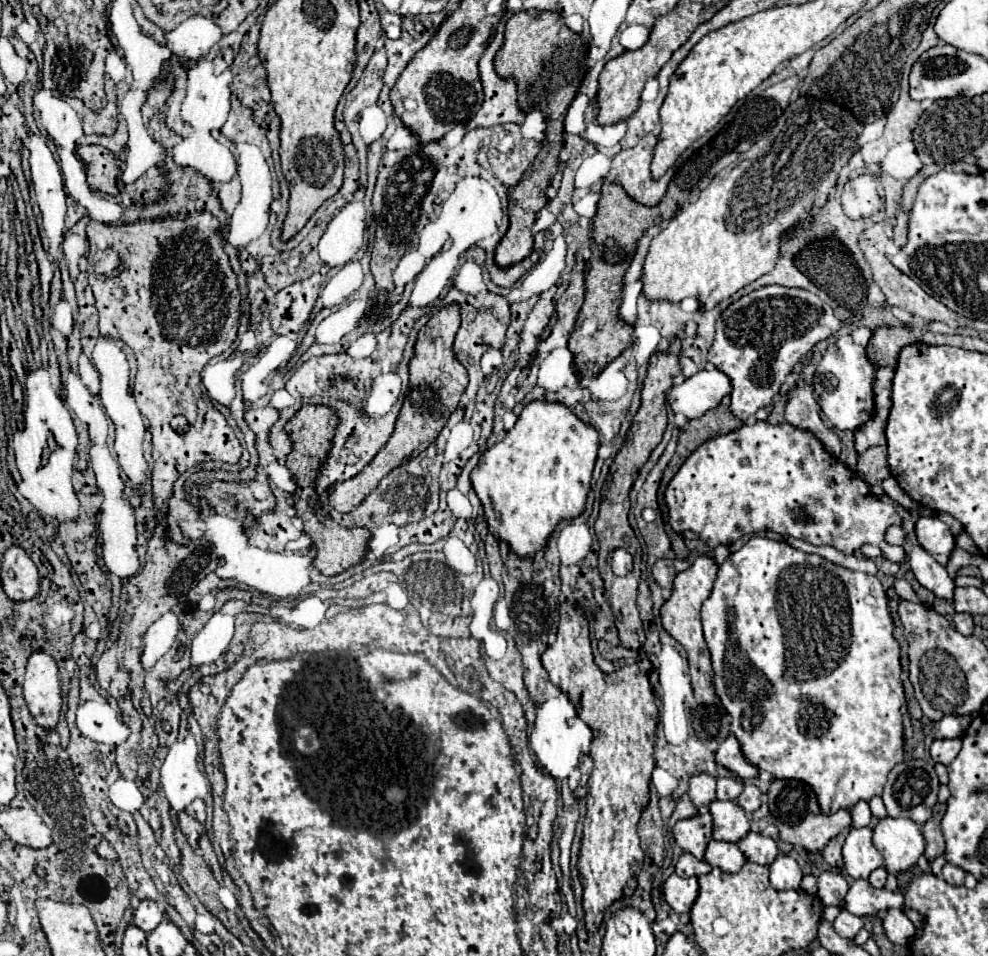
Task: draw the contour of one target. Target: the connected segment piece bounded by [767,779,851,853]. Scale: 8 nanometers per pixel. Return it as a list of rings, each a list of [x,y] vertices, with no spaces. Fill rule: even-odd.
[[[775,779],[767,791],[767,797],[769,797],[769,813],[771,813],[775,827],[779,829],[781,841],[791,843],[793,847],[803,847],[809,853],[819,853],[827,845],[829,839],[839,835],[843,829],[851,827],[847,809],[841,809],[835,815],[823,815],[819,811],[813,789],[805,787],[805,783]]]

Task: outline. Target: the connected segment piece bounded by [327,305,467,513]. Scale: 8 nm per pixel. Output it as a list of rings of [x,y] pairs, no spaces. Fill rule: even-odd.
[[[449,305],[443,307],[439,313],[435,313],[427,321],[427,325],[421,327],[415,343],[415,353],[409,361],[409,391],[397,415],[395,431],[389,443],[373,457],[373,463],[369,463],[361,473],[343,483],[335,483],[327,489],[329,505],[339,513],[353,511],[391,469],[399,467],[409,457],[415,457],[417,453],[427,449],[441,433],[449,415],[457,409],[459,399],[467,387],[467,371],[465,367],[461,367],[461,363],[457,363],[453,355],[453,339],[459,331],[459,323],[461,323],[459,307]]]

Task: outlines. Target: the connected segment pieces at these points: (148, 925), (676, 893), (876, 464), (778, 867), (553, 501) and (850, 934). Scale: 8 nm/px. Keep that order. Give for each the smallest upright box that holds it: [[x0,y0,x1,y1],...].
[[133,901,165,933],[663,873,699,917],[857,447,891,497],[769,855,803,891],[471,401,599,557],[833,911,863,939]]

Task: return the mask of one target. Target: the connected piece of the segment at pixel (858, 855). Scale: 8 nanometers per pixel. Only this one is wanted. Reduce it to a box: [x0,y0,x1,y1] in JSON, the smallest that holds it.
[843,827,883,879]

